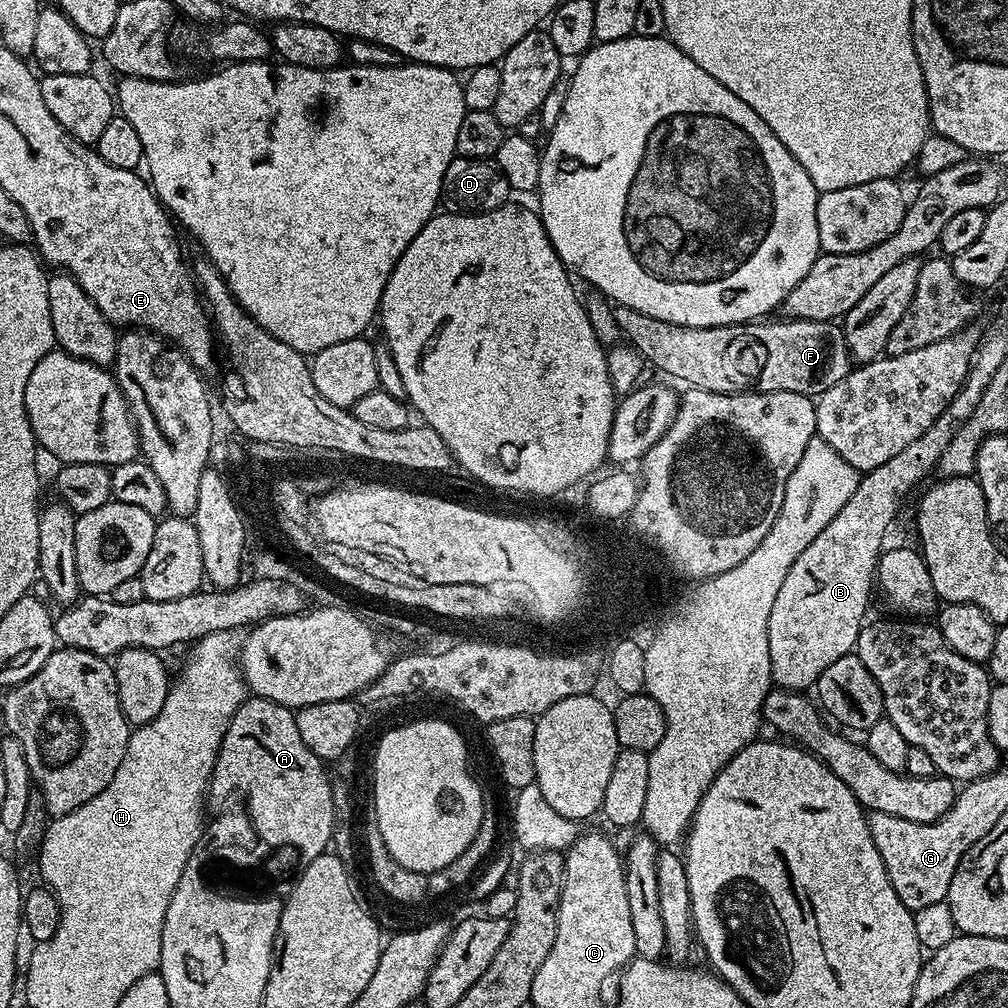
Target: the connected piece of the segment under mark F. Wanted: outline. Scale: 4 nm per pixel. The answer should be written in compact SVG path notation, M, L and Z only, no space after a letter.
M615 307L615 320L623 334L623 337L629 342L629 345L645 359L652 367L656 366L660 371L688 384L686 386L698 389L704 389L712 393L746 393L746 392L797 392L803 396L819 397L821 392L825 392L830 386L834 386L838 382L842 382L842 378L846 378L850 371L850 357L848 347L844 341L843 331L835 323L826 320L789 320L787 318L779 318L774 322L766 320L763 322L753 322L749 325L732 325L731 327L712 327L712 328L682 328L674 326L668 322L662 322L661 319L650 318L649 315L641 314L630 307Z

